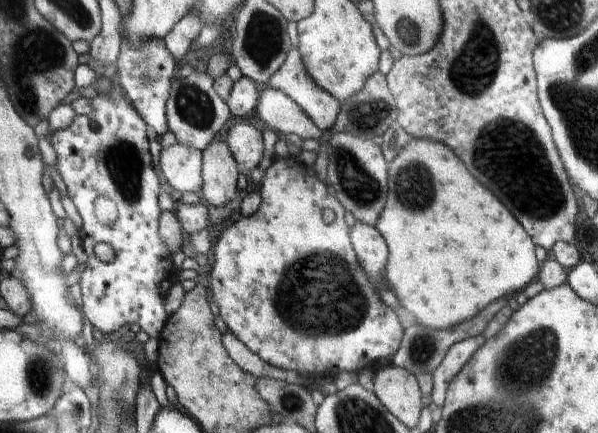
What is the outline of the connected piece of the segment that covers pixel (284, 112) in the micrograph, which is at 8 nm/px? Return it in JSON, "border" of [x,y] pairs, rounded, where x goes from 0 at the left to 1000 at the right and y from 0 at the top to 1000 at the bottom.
{"border":[[[435,201],[428,261],[458,305],[502,312],[508,321],[535,321],[540,303],[473,210]]]}

